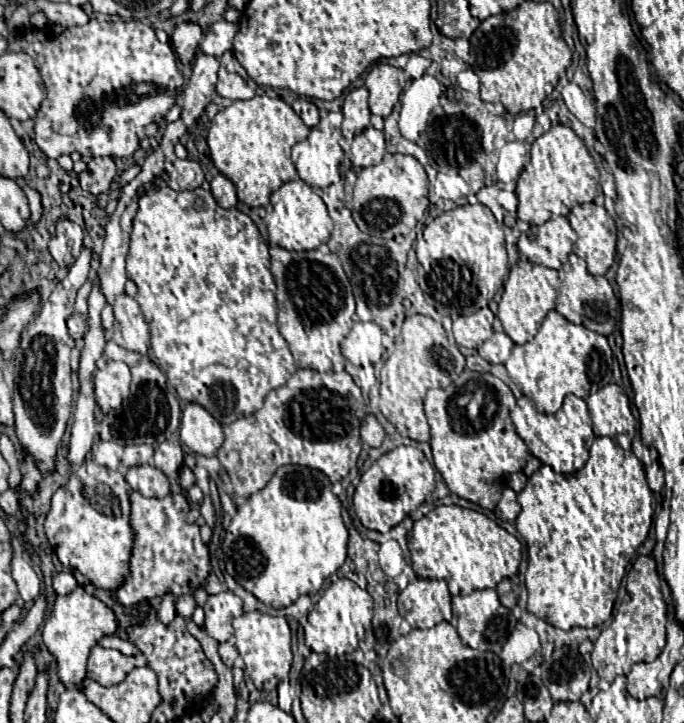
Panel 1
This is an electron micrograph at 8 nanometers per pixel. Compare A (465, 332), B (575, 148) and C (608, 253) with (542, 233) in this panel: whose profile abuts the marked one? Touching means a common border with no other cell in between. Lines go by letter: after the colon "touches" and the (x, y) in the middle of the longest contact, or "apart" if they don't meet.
A: apart
B: touches (542, 223)
C: touches (574, 231)

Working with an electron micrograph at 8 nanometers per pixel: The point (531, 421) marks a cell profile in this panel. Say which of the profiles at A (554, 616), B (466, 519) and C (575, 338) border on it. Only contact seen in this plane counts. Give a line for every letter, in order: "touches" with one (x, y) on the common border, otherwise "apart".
A: touches (576, 470)
B: apart
C: touches (561, 405)

